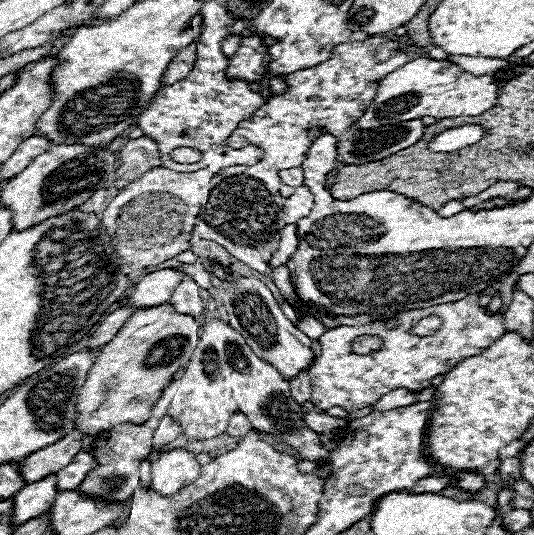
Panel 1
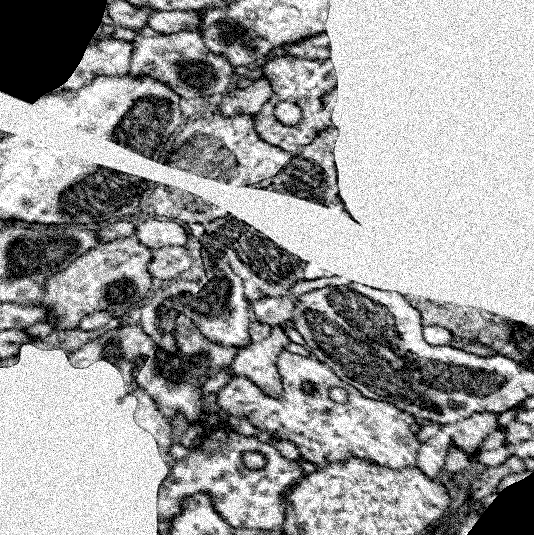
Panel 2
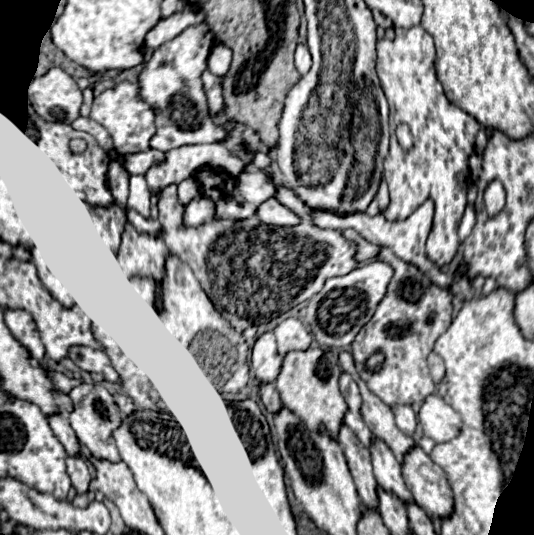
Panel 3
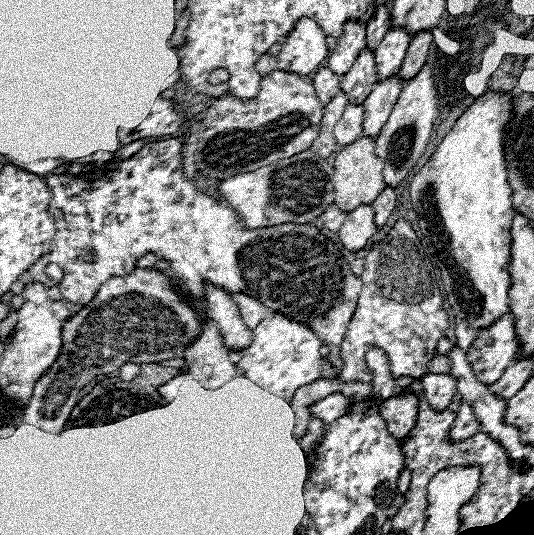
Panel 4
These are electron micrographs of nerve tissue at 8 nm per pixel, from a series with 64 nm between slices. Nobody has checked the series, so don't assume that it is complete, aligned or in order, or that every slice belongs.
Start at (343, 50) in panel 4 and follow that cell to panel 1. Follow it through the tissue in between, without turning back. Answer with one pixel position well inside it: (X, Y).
(73, 515)

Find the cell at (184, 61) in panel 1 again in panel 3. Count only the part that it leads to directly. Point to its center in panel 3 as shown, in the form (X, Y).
(22, 330)

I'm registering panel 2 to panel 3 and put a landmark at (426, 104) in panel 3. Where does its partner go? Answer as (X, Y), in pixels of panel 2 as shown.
(352, 431)

